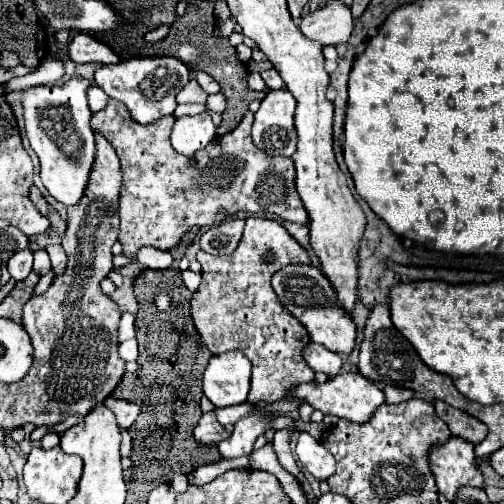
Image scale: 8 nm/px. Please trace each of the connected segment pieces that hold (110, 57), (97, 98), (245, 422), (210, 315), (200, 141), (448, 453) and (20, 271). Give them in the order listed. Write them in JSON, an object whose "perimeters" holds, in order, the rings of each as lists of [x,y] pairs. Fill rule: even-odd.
{"perimeters":[[[[78,33],[70,41],[70,59],[78,65],[84,65],[84,63],[112,65],[112,63],[120,61],[118,55],[108,45],[96,41],[94,37],[90,37],[86,33]]],[[[92,85],[90,87],[90,91],[88,91],[88,105],[90,105],[90,109],[96,113],[96,111],[100,111],[102,107],[106,107],[106,101],[108,101],[110,97],[98,87],[98,85]]],[[[250,413],[246,417],[242,417],[236,425],[234,431],[228,439],[218,443],[220,455],[226,459],[232,457],[242,457],[242,455],[250,455],[252,453],[252,445],[254,441],[260,437],[260,433],[266,433],[268,429],[274,431],[282,429],[294,429],[294,419],[288,415],[278,415],[278,417],[266,417],[266,415],[258,415],[258,413]]],[[[248,217],[242,241],[236,247],[236,251],[230,255],[230,263],[228,263],[228,257],[216,257],[216,255],[210,255],[204,251],[198,251],[198,263],[202,265],[202,283],[190,301],[194,325],[196,325],[198,333],[202,335],[206,347],[212,351],[212,355],[218,355],[222,351],[240,349],[250,359],[252,389],[248,395],[248,403],[258,405],[258,403],[280,401],[290,387],[312,381],[314,371],[302,359],[302,349],[310,343],[308,333],[302,327],[302,323],[296,317],[292,317],[290,311],[286,311],[286,307],[278,301],[278,297],[274,295],[272,285],[270,285],[272,275],[278,273],[282,267],[292,265],[292,263],[302,263],[302,265],[310,263],[308,251],[278,221],[264,219],[264,217]],[[266,251],[274,251],[276,257],[272,263],[262,263],[262,255]]],[[[208,111],[182,117],[174,123],[174,131],[170,135],[172,147],[182,155],[194,155],[198,149],[204,149],[216,137],[216,125]]],[[[450,437],[446,443],[432,447],[430,453],[430,471],[434,473],[438,491],[452,501],[456,491],[462,485],[484,487],[480,471],[474,465],[474,445],[464,439]]],[[[22,249],[22,251],[14,253],[12,259],[8,261],[8,271],[10,271],[14,281],[26,279],[28,273],[32,271],[32,251],[30,249]]]]}

